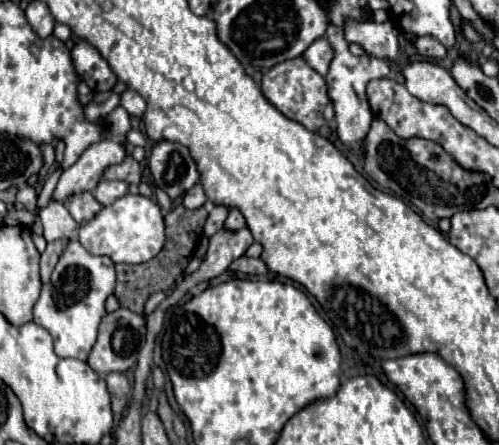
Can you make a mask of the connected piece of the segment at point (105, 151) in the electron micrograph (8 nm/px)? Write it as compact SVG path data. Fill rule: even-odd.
M103 139L95 145L91 145L75 165L65 169L59 177L59 183L53 191L53 201L65 203L71 195L93 191L101 179L101 171L109 165L121 163L127 155L127 149L117 139Z

